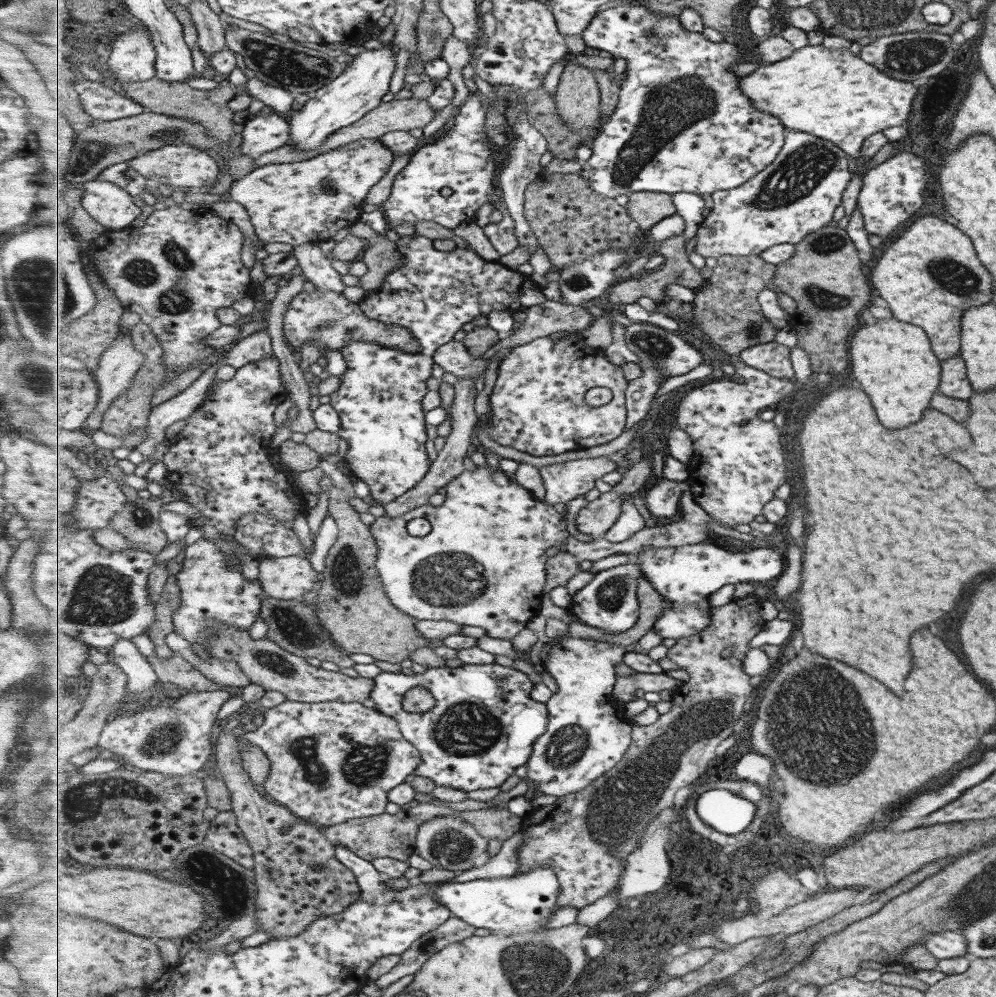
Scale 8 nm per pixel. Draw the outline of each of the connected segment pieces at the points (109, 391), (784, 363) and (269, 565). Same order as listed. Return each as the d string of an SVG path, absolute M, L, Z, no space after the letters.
M134 328L123 330L115 345L107 353L103 354L103 360L100 363L99 369L93 372L101 390L100 406L92 414L92 418L88 420L83 434L96 432L96 430L103 428L104 417L112 409L114 402L128 391L130 384L133 384L133 381L137 378L139 370L143 367L146 359L147 356L144 353L140 353L138 347L134 345Z
M772 342L748 348L741 353L741 360L775 377L796 376L792 364L792 350L784 344Z
M288 556L264 558L259 580L266 586L267 596L280 600L301 599L312 590L320 590L318 572L309 557Z

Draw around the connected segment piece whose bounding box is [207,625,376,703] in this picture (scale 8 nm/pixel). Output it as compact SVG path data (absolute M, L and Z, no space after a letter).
M218 625L215 630L219 630L219 637L214 637L207 644L207 646L211 646L213 656L222 658L222 660L236 661L252 683L265 686L267 691L286 693L290 701L360 703L366 698L374 698L376 688L374 678L354 678L344 674L342 670L335 672L312 666L303 655L297 655L286 650L270 636L262 640L256 640L253 636L250 636L249 630L239 629L238 627L225 628L224 625Z

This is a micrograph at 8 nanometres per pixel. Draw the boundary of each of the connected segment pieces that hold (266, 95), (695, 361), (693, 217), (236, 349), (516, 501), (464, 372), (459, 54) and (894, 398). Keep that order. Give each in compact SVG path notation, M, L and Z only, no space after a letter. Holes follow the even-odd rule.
M258 76L248 82L247 88L250 95L262 100L279 114L287 116L289 119L295 114L297 96L292 91L262 83Z
M633 323L626 328L624 337L627 347L639 357L639 364L643 370L641 377L630 381L627 390L628 424L626 424L624 431L628 431L648 416L654 396L660 390L662 383L674 378L674 376L690 374L692 370L705 364L706 357L698 348L688 344L682 336L652 323Z
M679 192L673 195L676 206L678 207L678 214L681 214L687 219L687 232L685 237L687 242L690 242L694 236L699 233L700 227L707 219L705 210L708 207L708 199L701 194L693 192Z
M269 330L256 332L226 349L227 361L236 369L244 368L253 362L277 356L274 352L273 337Z
M486 464L473 471L464 471L447 484L446 489L448 493L441 506L424 504L398 518L383 515L371 524L380 546L378 567L383 575L387 593L400 610L420 620L454 621L462 625L479 626L487 630L489 637L504 640L515 639L527 629L526 626L532 618L542 614L542 602L550 576L547 570L547 564L551 560L548 558L550 548L566 547L568 553L576 555L582 561L596 562L614 554L623 554L633 559L648 548L680 548L708 542L716 534L708 524L717 522L722 525L720 520L708 514L705 508L695 501L694 493L688 489L683 494L682 521L646 527L626 542L610 542L608 539L584 542L570 534L565 512L556 510L547 501L540 501L532 491L512 480L500 468L497 471ZM414 518L428 519L432 526L431 532L423 537L412 536L408 532L408 524Z
M453 341L439 350L435 362L445 369L445 372L451 372L459 379L465 380L471 376L484 376L492 359L476 359L470 353L466 342Z
M449 34L443 58L451 64L451 76L449 77L457 87L457 95L455 96L453 105L456 110L463 106L470 96L470 88L466 86L464 79L464 68L473 62L474 55L472 55L473 47L467 42L460 40L455 34Z
M892 318L878 319L872 324L864 323L858 330L851 344L852 376L872 394L872 402L876 402L876 414L880 414L880 422L886 428L904 428L916 422L922 412L928 408L930 398L940 384L941 362L931 349L930 339L919 326Z

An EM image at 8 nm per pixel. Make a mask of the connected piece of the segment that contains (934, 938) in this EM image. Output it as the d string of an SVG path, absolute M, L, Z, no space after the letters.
M951 930L931 931L923 938L923 945L937 959L966 956L967 942L960 932Z

